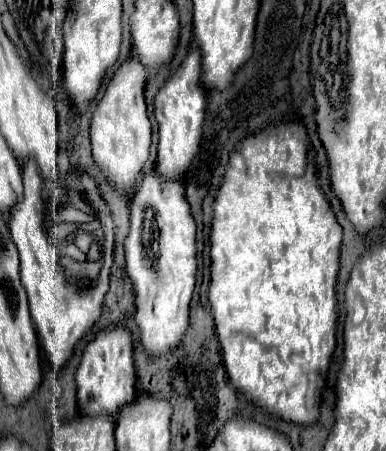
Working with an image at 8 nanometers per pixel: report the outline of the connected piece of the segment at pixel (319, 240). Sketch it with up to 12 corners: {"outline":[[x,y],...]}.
{"outline":[[297,122],[231,154],[209,302],[229,382],[313,424],[341,226]]}

